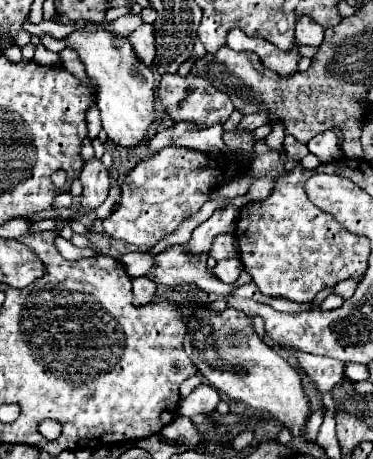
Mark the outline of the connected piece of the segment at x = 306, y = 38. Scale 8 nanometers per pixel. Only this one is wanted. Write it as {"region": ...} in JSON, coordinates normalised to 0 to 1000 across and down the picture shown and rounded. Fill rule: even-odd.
{"region":[[[802,37],[791,54],[791,81],[802,98],[828,98],[828,102],[855,102],[866,89],[866,59],[850,54],[834,37]]]}

